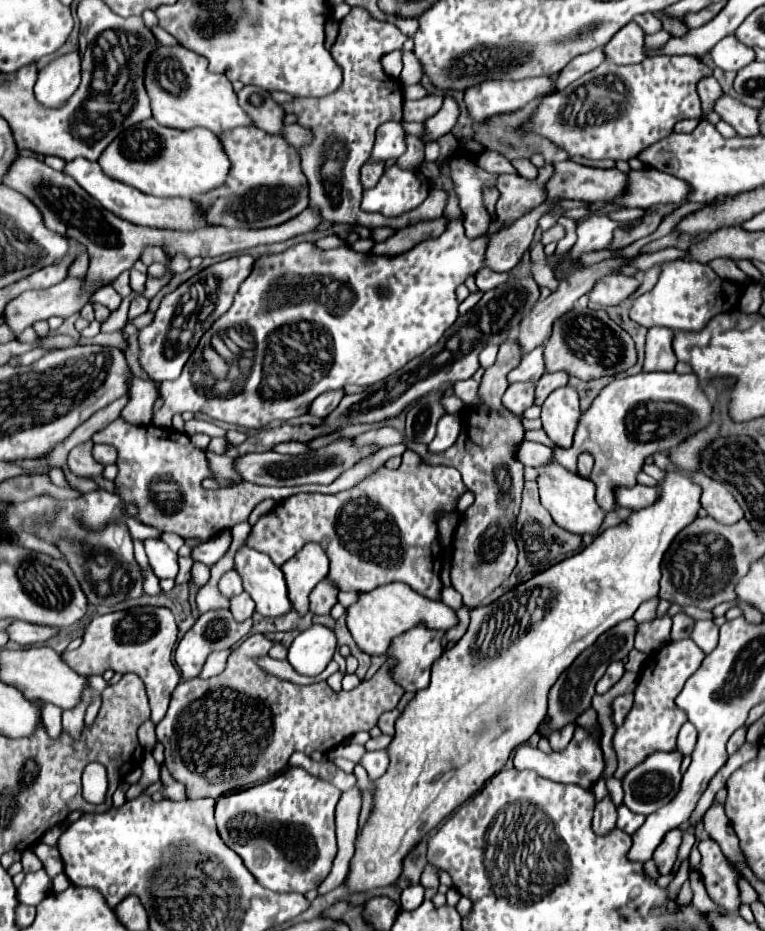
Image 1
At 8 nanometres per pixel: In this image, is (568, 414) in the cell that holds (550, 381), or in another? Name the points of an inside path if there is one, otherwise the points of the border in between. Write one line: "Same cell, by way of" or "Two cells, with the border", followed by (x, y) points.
Two cells, with the border (542, 407), (542, 404), (546, 401), (546, 398), (548, 398), (548, 396), (554, 390), (557, 390), (558, 388), (561, 388), (562, 386), (569, 384)

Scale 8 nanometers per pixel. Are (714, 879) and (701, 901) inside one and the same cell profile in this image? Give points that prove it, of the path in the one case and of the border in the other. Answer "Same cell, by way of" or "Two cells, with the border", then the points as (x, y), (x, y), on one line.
Two cells, with the border (698, 872), (701, 874), (710, 898), (722, 906), (722, 908), (725, 908), (727, 913)

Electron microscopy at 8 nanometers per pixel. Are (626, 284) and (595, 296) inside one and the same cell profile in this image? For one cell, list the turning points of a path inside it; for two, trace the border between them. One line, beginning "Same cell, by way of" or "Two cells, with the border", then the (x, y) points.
Same cell, by way of (626, 287)

